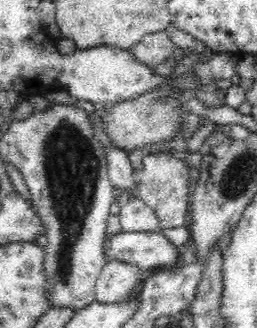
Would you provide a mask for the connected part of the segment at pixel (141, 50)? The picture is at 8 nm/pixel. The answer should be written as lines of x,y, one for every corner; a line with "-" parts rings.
164,30
145,35
136,45
129,48
128,51
140,63
155,68
173,56
174,47
174,43

